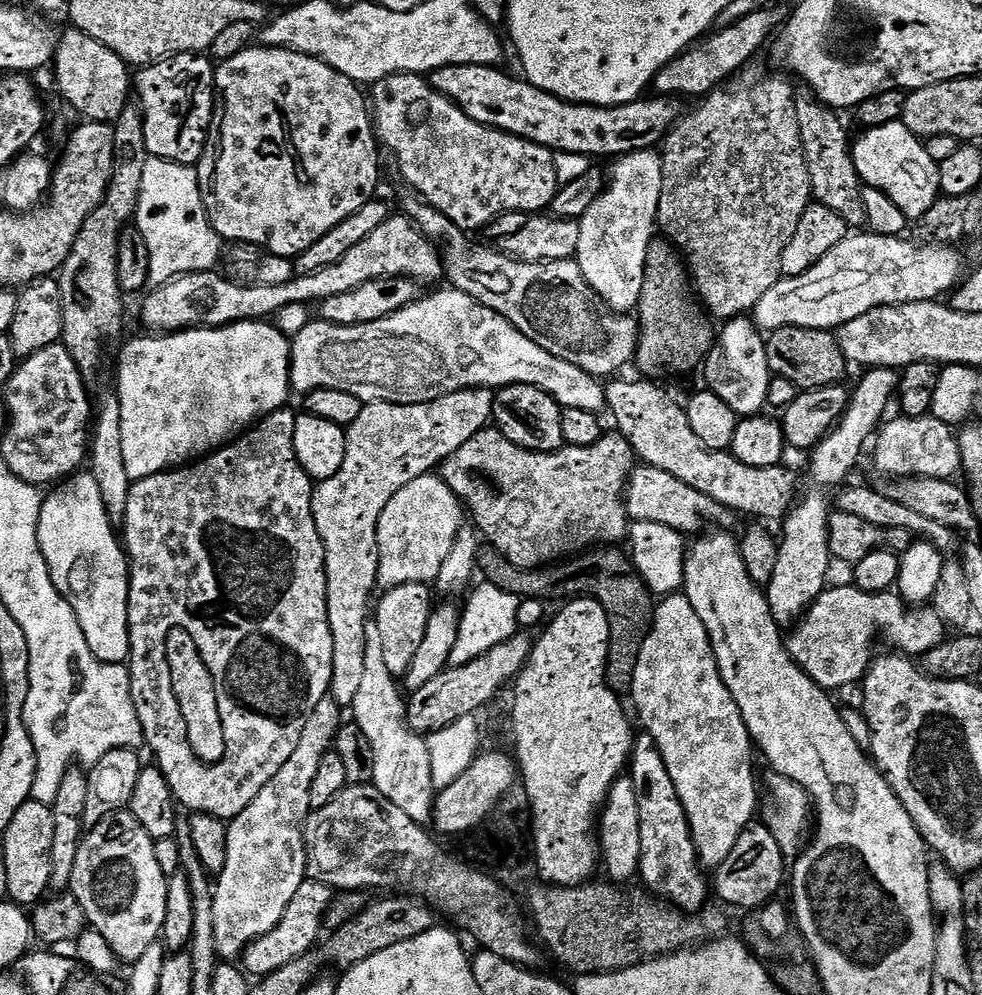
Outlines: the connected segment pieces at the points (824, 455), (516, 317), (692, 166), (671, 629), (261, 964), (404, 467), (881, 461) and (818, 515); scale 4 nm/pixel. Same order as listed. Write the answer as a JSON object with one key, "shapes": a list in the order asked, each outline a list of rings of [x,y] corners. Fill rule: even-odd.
{"shapes":[[[[874,368],[863,373],[864,377],[856,384],[856,389],[851,389],[850,399],[845,408],[839,423],[815,448],[811,449],[812,461],[808,464],[808,476],[820,488],[832,488],[835,484],[843,485],[848,475],[856,468],[856,463],[860,460],[860,455],[864,452],[864,443],[873,439],[874,433],[881,427],[885,419],[884,411],[888,408],[888,399],[893,399],[898,388],[898,376],[891,368]]],[[[411,198],[404,204],[403,211],[406,213],[409,220],[420,229],[420,233],[428,237],[429,240],[435,242],[442,249],[442,261],[444,264],[444,270],[446,273],[446,280],[451,287],[458,289],[460,292],[465,292],[470,294],[470,298],[474,298],[482,306],[486,306],[490,310],[497,312],[502,318],[506,318],[510,321],[513,326],[522,333],[526,338],[530,338],[530,342],[534,342],[538,346],[542,346],[542,350],[546,350],[550,354],[554,354],[554,358],[562,358],[566,362],[570,362],[574,366],[581,368],[583,372],[588,373],[589,376],[594,376],[597,378],[612,378],[617,375],[615,373],[619,368],[624,368],[627,364],[631,365],[633,363],[634,357],[636,355],[636,340],[640,336],[640,326],[639,323],[631,315],[628,314],[617,314],[611,311],[607,304],[597,296],[596,291],[594,291],[591,286],[584,280],[584,275],[582,270],[578,265],[576,265],[575,259],[570,260],[545,260],[543,262],[525,262],[522,260],[517,260],[503,251],[497,250],[495,252],[495,247],[485,246],[483,243],[472,245],[470,241],[467,240],[465,229],[460,228],[454,222],[450,222],[448,218],[441,214],[437,208],[431,208],[429,204],[425,204],[423,200],[419,198]]],[[[760,76],[757,80],[750,81],[749,84],[735,84],[721,86],[715,92],[709,92],[697,103],[700,105],[689,116],[688,113],[681,115],[680,119],[672,125],[671,132],[664,137],[662,141],[662,159],[664,161],[662,198],[656,215],[659,231],[679,249],[680,255],[686,261],[690,280],[694,285],[694,292],[699,303],[717,321],[720,319],[720,322],[727,322],[735,317],[743,317],[745,314],[751,313],[752,309],[756,307],[758,298],[762,298],[762,294],[766,294],[766,290],[770,290],[782,279],[780,271],[782,250],[786,250],[794,230],[798,230],[798,222],[802,218],[802,214],[810,207],[810,201],[813,199],[808,163],[804,160],[804,147],[800,144],[800,131],[796,117],[797,97],[792,96],[791,86],[780,76]]],[[[683,594],[668,596],[654,612],[655,608],[650,616],[650,627],[640,644],[630,693],[636,700],[656,700],[656,728],[661,736],[658,741],[660,755],[664,757],[674,790],[682,802],[684,813],[688,815],[688,829],[692,832],[696,855],[705,869],[714,870],[728,857],[736,837],[754,820],[752,764],[748,761],[748,755],[754,752],[754,744],[730,690],[716,669],[708,632],[698,614],[694,614],[688,597]]],[[[305,879],[293,901],[287,906],[285,916],[281,921],[269,933],[258,937],[243,951],[243,971],[249,977],[263,978],[269,976],[274,970],[286,966],[286,962],[296,960],[299,956],[305,956],[307,952],[313,951],[321,939],[320,932],[322,933],[324,914],[327,912],[327,906],[333,895],[333,889],[329,888],[327,884]]],[[[489,388],[464,389],[454,394],[446,394],[437,400],[431,400],[425,404],[377,404],[365,403],[364,408],[358,414],[356,421],[346,428],[346,458],[338,470],[338,474],[331,476],[329,480],[319,481],[315,485],[312,494],[312,517],[318,526],[318,534],[322,538],[324,547],[324,573],[326,574],[326,594],[328,595],[328,621],[330,622],[330,634],[334,638],[334,662],[332,663],[332,686],[330,696],[341,706],[351,706],[354,702],[354,694],[358,694],[362,683],[362,674],[366,670],[366,626],[370,623],[370,604],[368,608],[368,591],[371,590],[372,584],[377,583],[376,575],[378,574],[378,562],[380,555],[376,549],[376,535],[378,534],[378,518],[382,518],[382,510],[386,510],[386,502],[402,490],[410,482],[427,477],[432,467],[443,465],[450,454],[457,452],[458,447],[464,446],[466,442],[478,433],[484,427],[491,423],[493,402],[495,393]]],[[[931,414],[899,419],[889,419],[875,437],[877,470],[885,472],[888,478],[928,477],[931,480],[947,480],[955,477],[958,459],[957,437],[953,429]]],[[[808,492],[802,496],[782,520],[784,541],[779,541],[774,574],[766,586],[774,622],[784,630],[791,629],[807,612],[808,607],[825,592],[824,579],[828,576],[828,563],[834,560],[832,551],[828,549],[828,500],[820,492]]]]}

